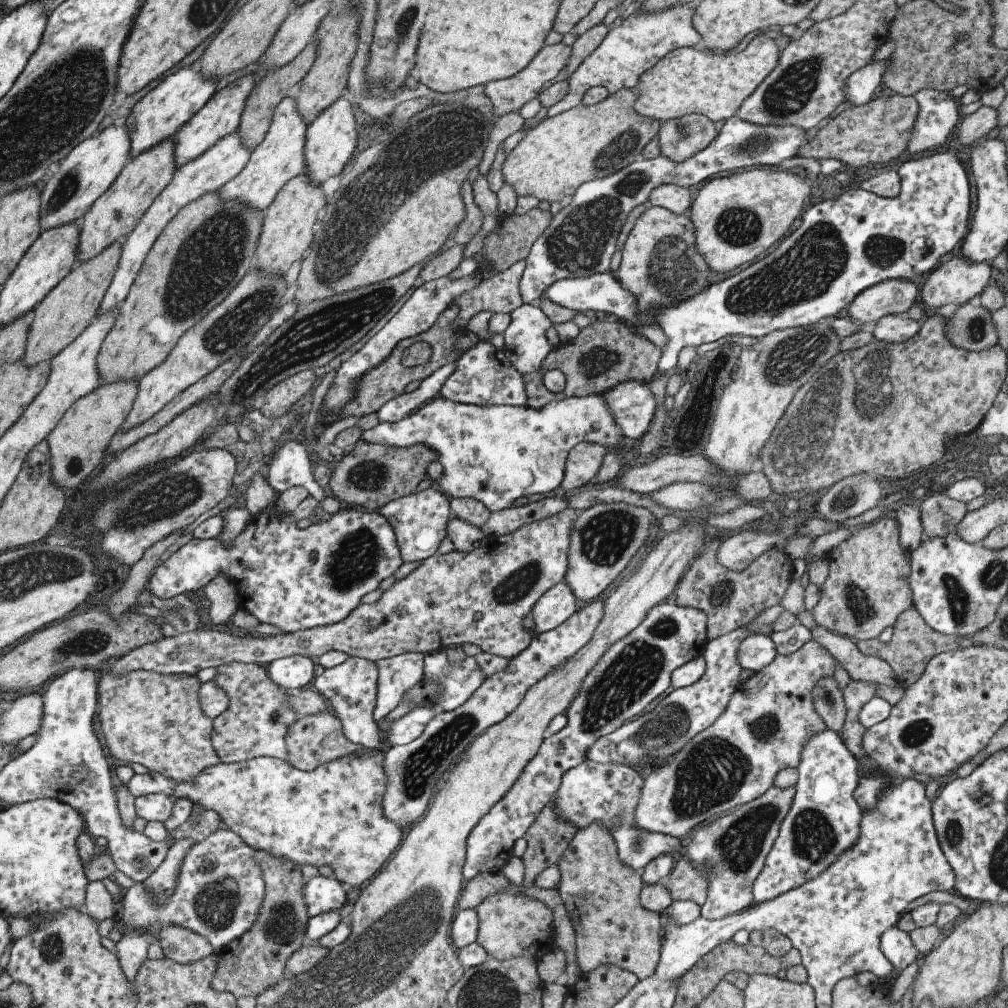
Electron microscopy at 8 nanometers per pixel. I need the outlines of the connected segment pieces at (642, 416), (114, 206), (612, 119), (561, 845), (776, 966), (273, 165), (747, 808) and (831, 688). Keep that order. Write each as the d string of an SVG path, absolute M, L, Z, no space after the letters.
M626 380L603 392L603 396L624 437L634 440L642 438L656 411L656 398L649 383Z
M172 139L156 144L154 148L131 158L124 166L112 186L94 202L88 212L80 219L80 244L76 264L96 258L114 242L122 242L136 228L154 199L170 184L176 169Z
M622 89L594 106L580 103L558 115L546 117L506 156L502 164L504 182L513 188L517 198L534 196L540 202L565 203L582 184L606 178L642 160L642 151L657 136L661 122L638 114L634 110L636 99L636 90Z
M554 799L542 808L524 836L527 847L521 856L526 870L523 887L534 887L536 876L557 864L577 831L572 822L556 814Z
M732 940L724 941L724 944L720 944L720 946L714 948L712 952L708 952L706 956L703 956L699 960L698 966L694 966L692 970L688 970L688 972L680 978L680 982L678 982L678 994L680 994L680 998L690 1000L690 1004L692 1004L692 1002L702 1000L702 998L694 998L694 978L702 980L702 984L710 984L708 990L712 990L716 984L720 984L722 980L724 981L724 977L730 972L745 972L748 976L752 976L753 974L777 976L780 970L790 970L792 966L798 966L800 964L800 951L794 947L784 954L784 956L774 958L774 956L770 956L770 954L762 948L762 945L754 946L748 943L746 946L738 946L738 944L734 944Z
M284 98L272 116L266 136L252 150L242 172L236 178L232 178L228 184L224 184L218 191L220 198L222 200L240 200L240 202L256 208L258 212L264 212L272 204L278 192L282 190L282 186L286 186L286 182L290 182L292 178L302 174L305 169L304 144L306 144L308 128L304 118L298 114L296 99Z
M796 784L784 790L773 786L728 816L700 826L690 844L681 849L692 866L708 878L708 896L701 906L702 918L709 921L722 920L752 906L754 881L764 866L767 853L778 838L781 823L790 812L795 792Z
M834 677L822 678L820 684L816 684L814 708L828 729L841 734L841 728L845 721L844 695Z

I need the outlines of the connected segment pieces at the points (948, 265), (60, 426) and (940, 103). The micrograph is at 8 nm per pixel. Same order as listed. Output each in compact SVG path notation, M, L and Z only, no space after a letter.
M956 255L932 270L928 278L920 292L922 306L936 312L948 304L970 304L970 299L988 286L992 268L986 262L976 264Z
M110 382L98 385L88 396L74 402L62 420L50 431L46 438L50 446L50 470L52 482L62 490L76 488L96 469L112 437L122 429L124 421L138 394L139 382Z
M920 89L913 97L920 110L908 142L908 152L915 155L933 147L944 147L948 133L958 124L960 102L947 92L932 89Z

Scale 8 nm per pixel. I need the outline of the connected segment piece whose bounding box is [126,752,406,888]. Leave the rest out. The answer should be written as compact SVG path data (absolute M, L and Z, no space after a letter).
M366 752L362 756L346 754L311 771L294 768L292 764L276 757L256 757L239 763L210 766L202 770L192 782L176 782L152 771L136 773L127 782L126 788L135 797L164 793L169 797L198 802L206 809L217 812L224 826L238 834L255 851L268 852L274 858L284 858L296 862L298 866L329 866L338 882L347 888L358 888L387 863L406 833L382 812L382 798L386 794L386 774L382 764L382 752Z

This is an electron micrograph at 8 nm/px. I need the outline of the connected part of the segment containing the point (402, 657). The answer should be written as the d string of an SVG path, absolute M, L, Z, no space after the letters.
M402 653L374 661L378 666L378 694L374 709L374 720L380 722L396 708L414 684L422 680L424 656L418 653Z

